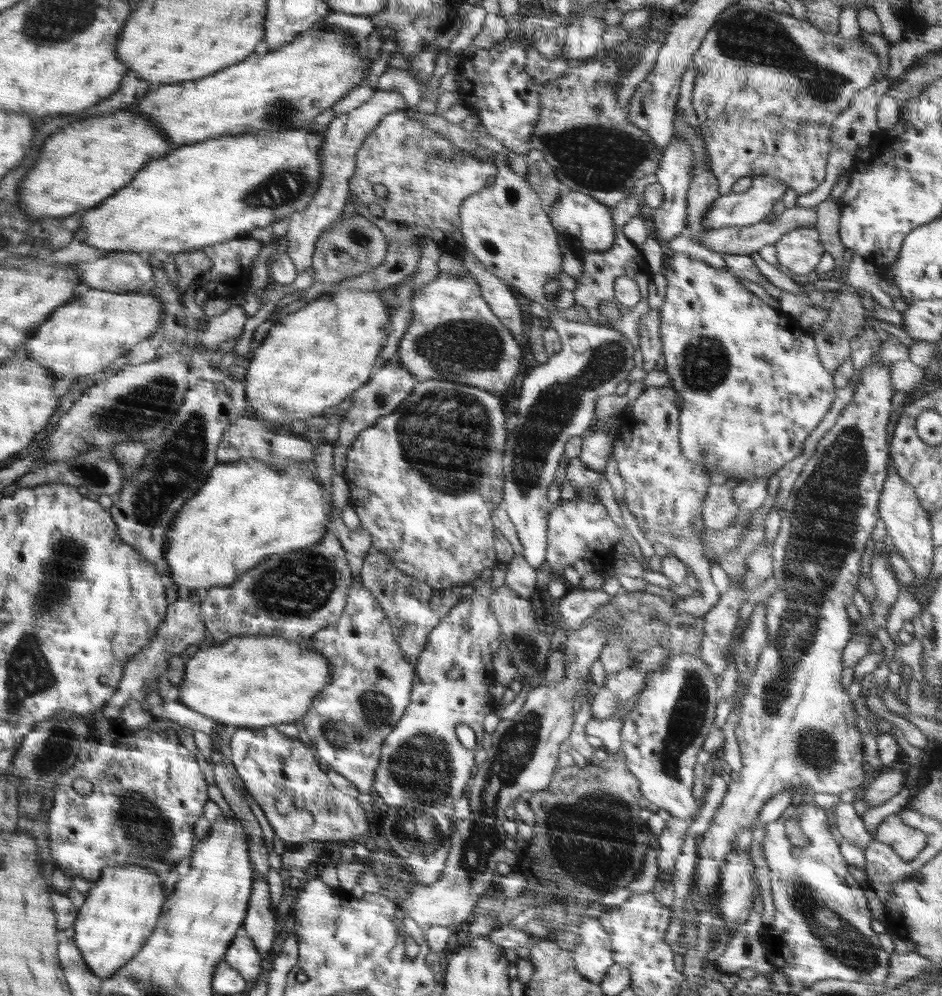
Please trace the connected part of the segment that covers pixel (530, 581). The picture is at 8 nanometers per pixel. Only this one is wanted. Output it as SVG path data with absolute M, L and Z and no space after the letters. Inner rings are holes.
M514 552L512 560L506 568L505 586L511 588L518 596L530 597L536 590L536 571L525 558Z

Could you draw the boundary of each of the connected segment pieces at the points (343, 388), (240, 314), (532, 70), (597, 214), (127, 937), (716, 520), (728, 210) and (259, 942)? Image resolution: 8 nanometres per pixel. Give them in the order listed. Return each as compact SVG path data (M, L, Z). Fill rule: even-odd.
M354 288L351 290L339 290L335 294L320 296L314 299L314 301L308 301L298 311L288 313L282 318L279 318L278 322L268 331L264 342L256 348L256 352L254 352L251 358L251 364L246 369L246 378L244 378L246 402L256 411L256 418L264 420L265 424L272 429L283 430L286 428L286 423L298 420L298 418L305 419L318 415L328 415L330 409L334 409L335 405L340 404L344 398L351 396L357 388L364 386L369 381L376 368L380 365L380 352L385 346L386 338L389 334L388 331L384 331L384 328L388 324L391 324L391 313L395 308L395 306L388 305L388 302L383 303L382 300L384 298L382 298L382 294L380 293L380 291L363 292Z
M242 305L230 306L220 315L205 318L206 327L196 336L196 341L214 353L222 344L238 339L247 318L248 315Z
M531 42L525 47L527 56L524 70L534 82L540 85L548 80L561 78L571 68L561 57L553 60L545 58Z
M566 190L558 200L547 209L551 224L563 235L570 247L582 256L585 252L604 252L609 250L616 237L616 225L612 218L612 208L595 198L578 191Z
M134 863L108 866L85 894L79 918L75 921L73 940L88 967L101 980L130 962L150 938L166 900L161 877L156 871Z
M729 478L723 484L712 484L704 498L702 520L708 528L724 530L734 524L734 520L741 514L741 508L734 501L734 490L742 482L740 479Z
M760 175L753 177L752 186L743 190L740 194L728 192L726 196L718 196L712 208L704 214L703 224L709 229L718 229L729 226L748 226L765 221L770 214L770 208L786 194L789 186L780 179L770 175Z
M254 868L252 894L248 900L248 910L244 918L243 929L252 940L262 960L268 955L275 935L276 911L270 902L270 892L267 880L264 880Z

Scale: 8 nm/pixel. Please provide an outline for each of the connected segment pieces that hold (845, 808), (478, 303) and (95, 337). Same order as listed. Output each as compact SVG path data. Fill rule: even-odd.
M853 802L838 803L835 808L836 828L842 834L844 841L866 849L876 836L870 835L864 826L862 818L856 814Z
M468 270L466 272L461 272L459 276L454 276L448 273L441 273L436 276L432 282L426 284L422 287L422 289L412 297L412 320L410 320L410 326L408 326L408 330L402 334L402 338L400 338L400 342L398 342L398 350L396 353L399 354L398 360L401 361L401 364L404 368L410 371L412 377L417 380L417 382L425 381L430 378L434 378L436 382L440 380L450 380L450 384L460 383L465 385L472 385L474 387L480 387L492 394L496 394L496 392L504 392L510 386L514 377L520 372L519 363L521 361L521 350L519 340L515 339L512 334L510 334L510 330L494 316L492 310L490 310L490 306L486 300L481 296L481 291L479 290L478 284L476 283L476 278L474 275L470 273Z
M88 289L83 290L70 303L64 304L64 307L56 308L55 312L42 324L40 332L36 331L36 340L27 340L28 344L22 346L20 355L25 355L31 362L39 362L50 369L52 373L60 372L60 379L66 376L74 376L68 380L83 380L84 376L93 376L94 372L104 372L112 362L115 362L126 352L132 351L136 344L148 340L162 322L164 314L164 303L157 298L153 292L126 292L116 294L114 292L105 292L104 290Z

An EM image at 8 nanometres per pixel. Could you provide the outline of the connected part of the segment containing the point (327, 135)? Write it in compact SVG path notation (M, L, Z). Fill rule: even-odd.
M376 90L367 103L362 103L351 112L338 114L331 120L328 129L323 133L324 140L320 146L322 174L320 174L318 190L304 210L296 211L290 216L290 230L285 235L288 239L287 256L294 263L297 274L311 268L318 236L330 228L332 222L339 220L342 212L344 212L344 206L346 206L346 200L349 196L349 180L354 174L356 155L364 139L366 139L366 135L372 132L372 129L376 128L376 125L388 113L406 108L405 100L400 96L400 92Z

